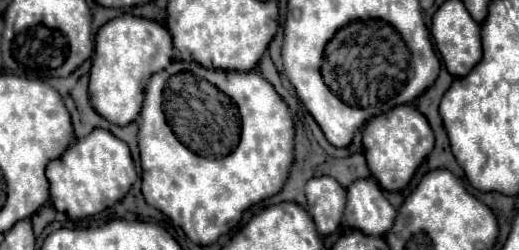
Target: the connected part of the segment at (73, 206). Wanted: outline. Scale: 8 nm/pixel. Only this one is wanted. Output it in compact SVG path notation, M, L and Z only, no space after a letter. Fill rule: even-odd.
M95 129L87 137L73 143L61 159L51 161L47 167L53 207L77 219L91 217L105 211L107 207L113 207L129 193L135 177L137 173L127 143L103 129Z

